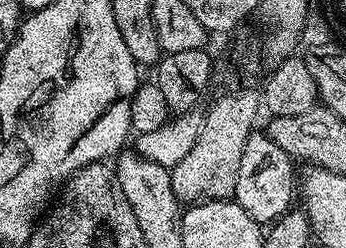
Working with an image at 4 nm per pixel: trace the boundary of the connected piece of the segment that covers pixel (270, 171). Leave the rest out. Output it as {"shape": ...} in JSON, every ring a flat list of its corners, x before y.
{"shape":[[254,133,247,137,247,145,243,149,243,158,239,160,239,181,235,181,233,199,262,225,272,225,286,211,294,206,295,175,293,179,294,160,289,158,267,133]]}

